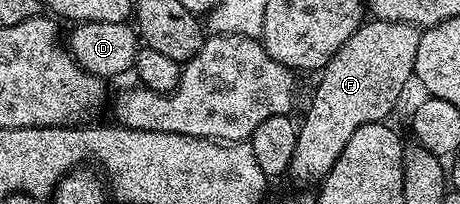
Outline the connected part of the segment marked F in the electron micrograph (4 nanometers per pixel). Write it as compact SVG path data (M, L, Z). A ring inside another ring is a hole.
M383 19L363 22L348 41L328 61L328 65L322 68L318 88L310 99L310 108L306 116L300 119L298 136L296 137L296 153L292 153L290 162L289 178L294 178L298 185L317 184L325 179L326 174L336 165L340 153L344 153L344 145L352 138L352 133L360 129L365 123L380 123L389 120L406 82L411 82L416 61L416 45L420 45L422 31L413 27L410 23L389 23Z

